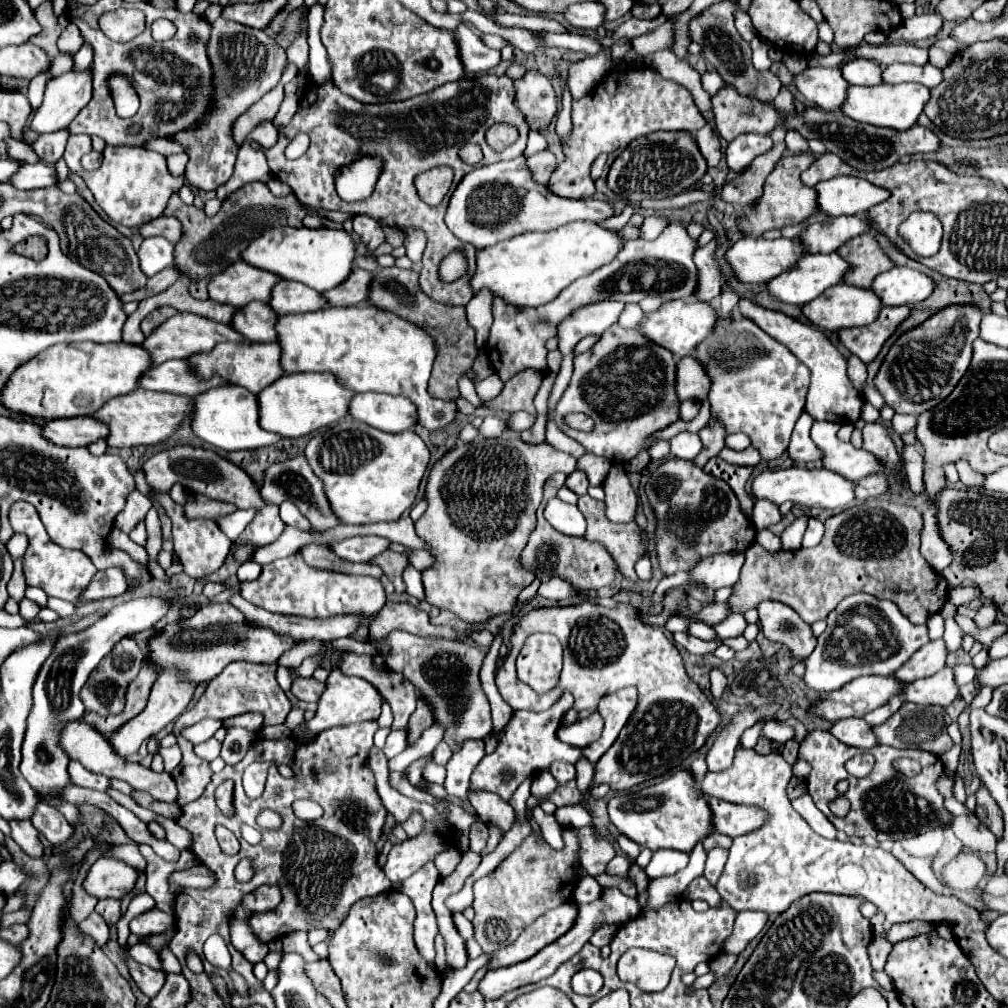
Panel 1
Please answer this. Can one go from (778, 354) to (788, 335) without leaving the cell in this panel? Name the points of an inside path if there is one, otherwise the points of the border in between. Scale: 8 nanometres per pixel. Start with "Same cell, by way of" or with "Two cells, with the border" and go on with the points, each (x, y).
Two cells, with the border (742, 316), (755, 321), (765, 333), (768, 333), (773, 339), (785, 345), (799, 361), (802, 361), (811, 370), (811, 384), (806, 396), (804, 412)

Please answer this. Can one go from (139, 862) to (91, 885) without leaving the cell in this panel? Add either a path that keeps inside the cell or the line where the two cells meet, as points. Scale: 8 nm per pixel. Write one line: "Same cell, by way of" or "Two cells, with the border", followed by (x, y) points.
Two cells, with the border (103, 855), (105, 857), (115, 858), (119, 861), (124, 861), (125, 863), (128, 863), (131, 867), (134, 867), (136, 870), (138, 870)

